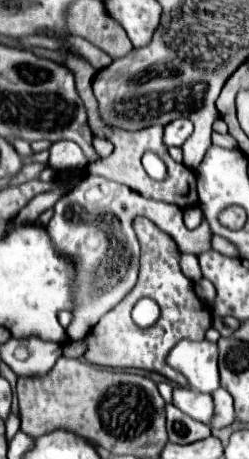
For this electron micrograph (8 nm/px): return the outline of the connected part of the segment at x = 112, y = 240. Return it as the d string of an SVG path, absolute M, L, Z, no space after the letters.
M84 177L74 191L62 195L54 205L54 215L46 227L54 249L64 253L76 269L74 287L78 287L78 307L72 311L72 321L66 327L70 339L82 339L96 325L96 321L136 285L140 257L140 245L132 229L132 219L136 215L148 217L164 233L170 233L182 253L202 253L212 249L212 231L205 217L203 226L188 231L181 208L162 207L168 203L156 203L154 199L146 199L140 193L134 193L126 185L104 181L102 177L94 179L98 181L86 181Z

